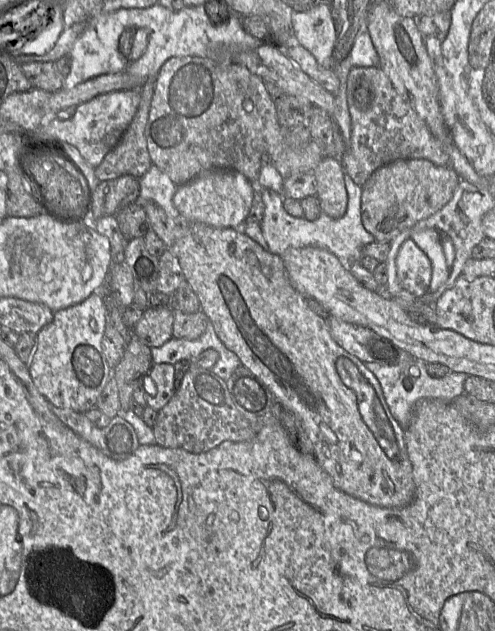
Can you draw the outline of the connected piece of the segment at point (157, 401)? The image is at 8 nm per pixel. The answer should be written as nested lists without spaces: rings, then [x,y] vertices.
[[[166,363],[152,364],[143,377],[143,386],[147,406],[158,412],[175,393],[174,366]]]

